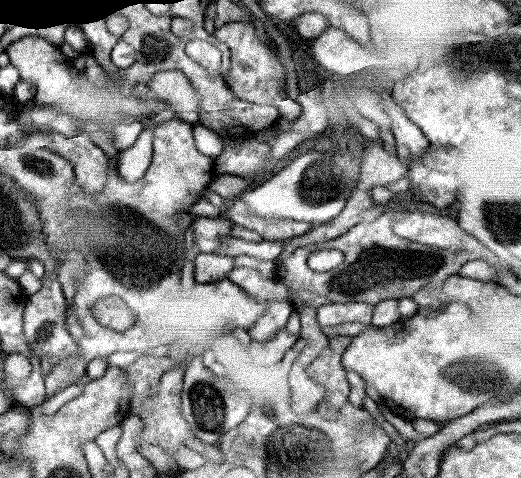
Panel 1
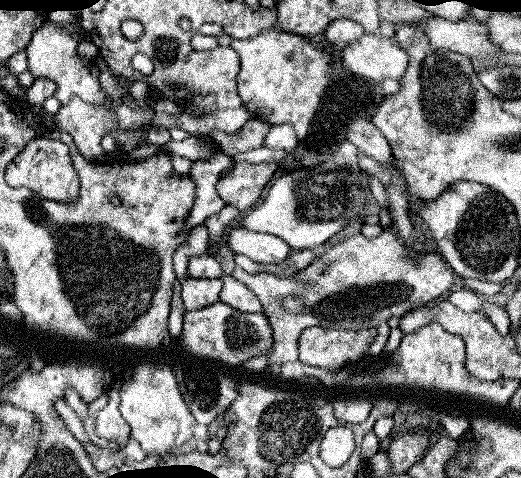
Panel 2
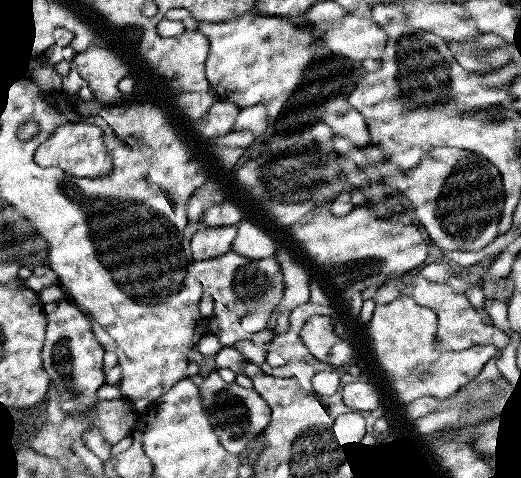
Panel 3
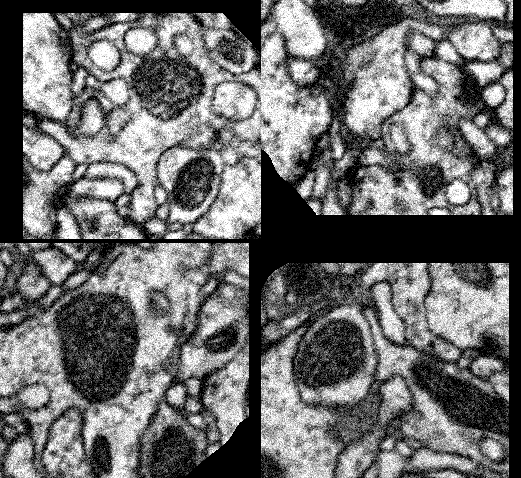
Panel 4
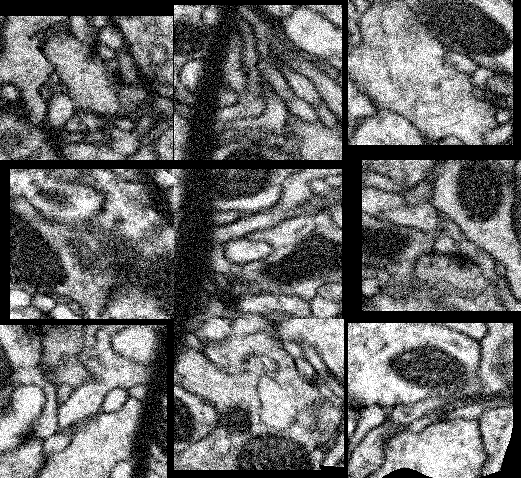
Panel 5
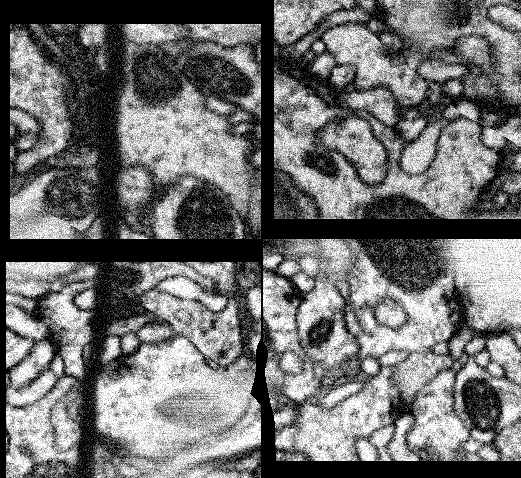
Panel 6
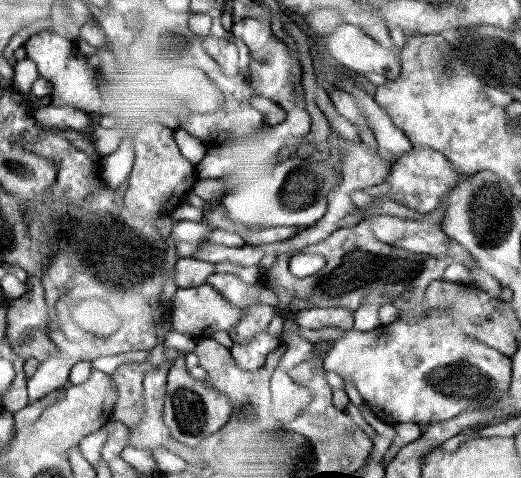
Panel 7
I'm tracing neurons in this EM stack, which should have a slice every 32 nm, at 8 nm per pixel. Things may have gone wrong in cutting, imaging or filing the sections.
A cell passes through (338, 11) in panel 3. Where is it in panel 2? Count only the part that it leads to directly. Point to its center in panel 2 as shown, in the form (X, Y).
(340, 34)

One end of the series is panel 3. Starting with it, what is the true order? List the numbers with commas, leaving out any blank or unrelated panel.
3, 2, 4, 6, 1, 7, 5

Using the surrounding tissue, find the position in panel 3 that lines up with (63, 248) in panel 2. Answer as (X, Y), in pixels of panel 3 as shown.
(96, 222)

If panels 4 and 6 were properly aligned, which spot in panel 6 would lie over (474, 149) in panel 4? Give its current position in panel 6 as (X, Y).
(442, 62)

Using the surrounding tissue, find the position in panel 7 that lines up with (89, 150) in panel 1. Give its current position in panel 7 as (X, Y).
(72, 154)

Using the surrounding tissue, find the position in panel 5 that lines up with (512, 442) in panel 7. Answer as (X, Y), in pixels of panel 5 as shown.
(477, 426)

